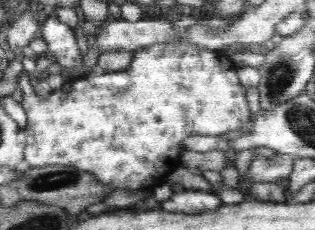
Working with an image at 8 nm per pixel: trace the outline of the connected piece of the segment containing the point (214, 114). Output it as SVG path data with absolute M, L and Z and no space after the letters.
M182 40L180 42L162 42L162 44L152 44L146 48L140 48L133 52L132 62L127 69L116 73L93 74L81 76L80 78L72 78L65 82L59 90L53 92L47 98L40 98L33 90L33 85L26 72L22 71L18 77L18 85L21 89L23 106L27 114L27 125L25 126L26 136L28 137L24 162L29 167L43 167L53 164L59 165L74 165L74 167L88 171L98 179L98 183L108 185L114 189L146 189L152 190L160 184L166 182L166 176L172 174L181 165L182 155L185 153L186 148L182 146L182 141L186 137L192 135L222 135L231 130L238 130L242 128L247 121L250 120L250 108L248 101L246 101L246 89L237 75L237 64L222 52L213 51L202 46L196 46L191 42Z

